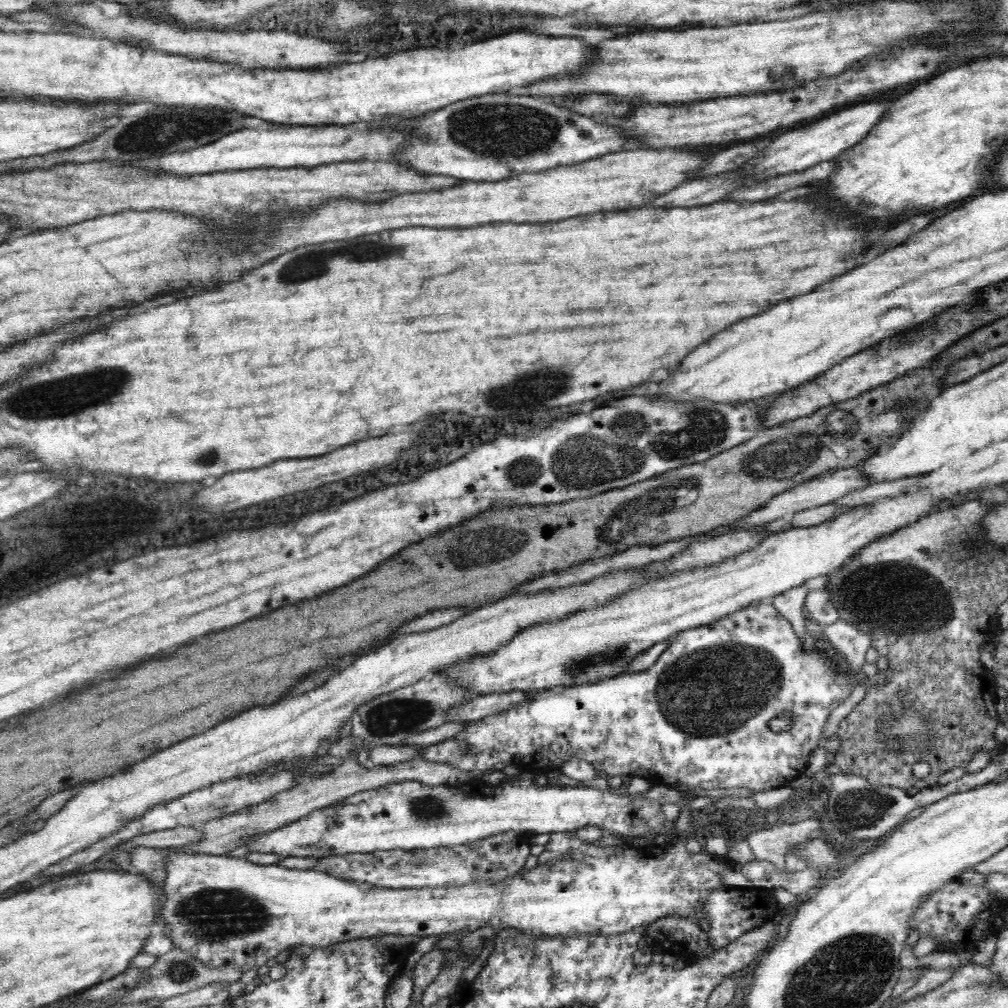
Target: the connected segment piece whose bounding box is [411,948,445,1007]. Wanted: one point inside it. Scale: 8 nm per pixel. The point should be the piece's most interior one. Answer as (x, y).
(428, 967)

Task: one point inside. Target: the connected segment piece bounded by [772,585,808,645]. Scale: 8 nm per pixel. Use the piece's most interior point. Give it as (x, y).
(789, 604)

